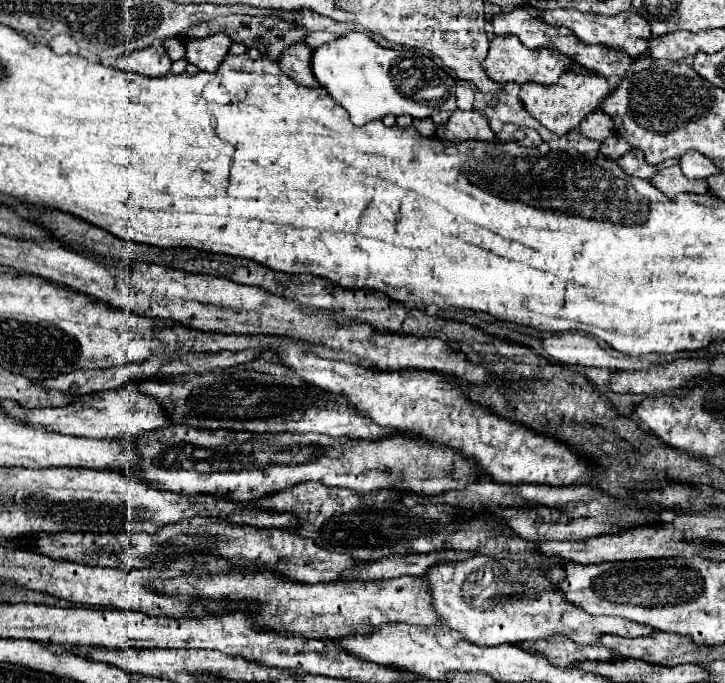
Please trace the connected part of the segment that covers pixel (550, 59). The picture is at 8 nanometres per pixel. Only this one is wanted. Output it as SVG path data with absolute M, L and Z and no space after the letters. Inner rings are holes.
M495 36L489 44L489 52L485 56L485 60L481 62L481 66L485 68L487 76L495 82L539 82L539 84L555 84L559 80L559 76L571 66L571 60L567 56L563 56L561 52L557 52L555 48L537 48L537 50L529 50L525 48L517 36Z

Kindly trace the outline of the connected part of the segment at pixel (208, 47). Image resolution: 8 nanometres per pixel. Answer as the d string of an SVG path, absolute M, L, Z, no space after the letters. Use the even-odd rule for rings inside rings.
M213 34L207 38L191 38L185 42L187 48L187 62L195 64L199 70L205 72L215 72L217 66L223 62L231 46L231 38L225 34Z

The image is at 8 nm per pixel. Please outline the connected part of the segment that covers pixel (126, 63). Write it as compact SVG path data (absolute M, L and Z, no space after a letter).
M149 46L143 50L133 50L121 56L115 64L121 70L145 76L163 76L171 70L171 58L163 50L163 46Z

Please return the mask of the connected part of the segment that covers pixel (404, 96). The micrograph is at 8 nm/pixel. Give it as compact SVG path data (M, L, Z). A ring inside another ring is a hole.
M353 30L315 48L311 56L311 72L329 96L345 106L355 126L363 126L371 120L383 118L385 114L429 118L437 110L457 110L455 80L441 66L437 66L431 56L411 48L383 48L365 32Z

